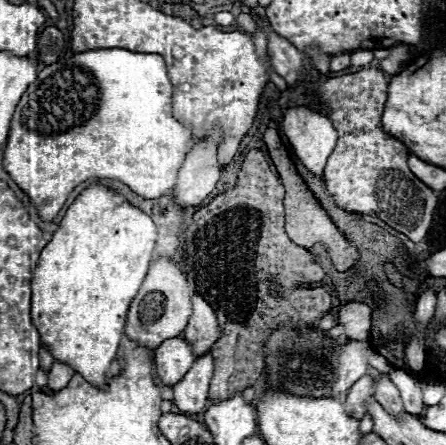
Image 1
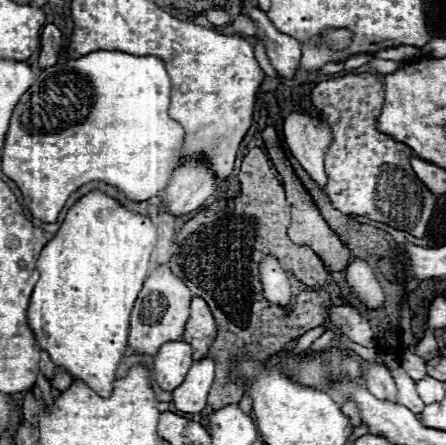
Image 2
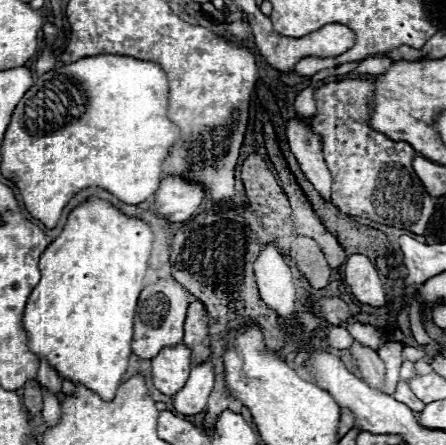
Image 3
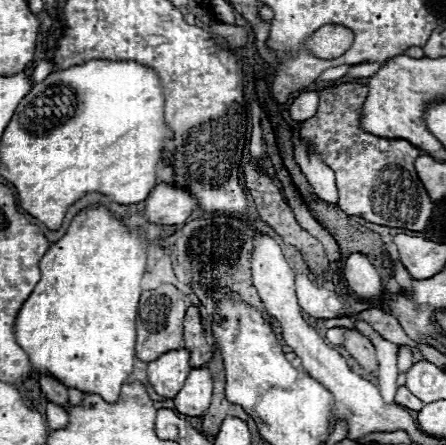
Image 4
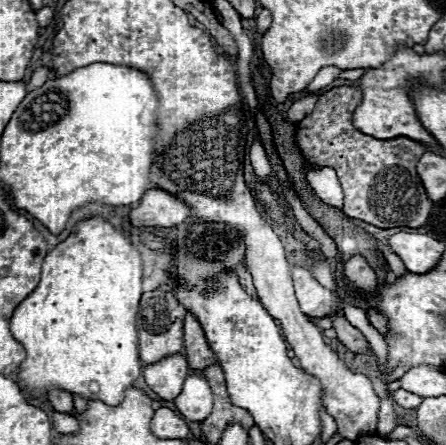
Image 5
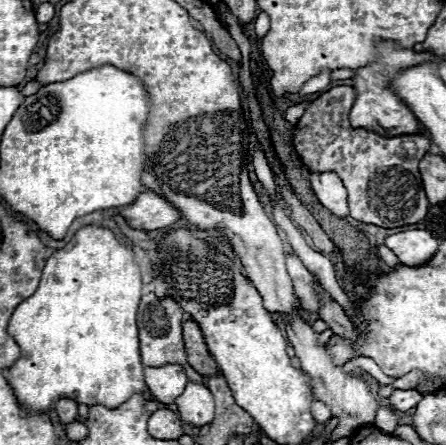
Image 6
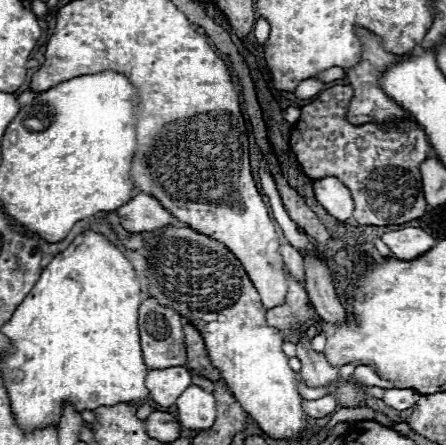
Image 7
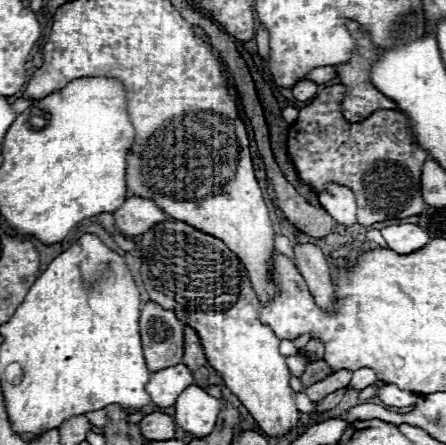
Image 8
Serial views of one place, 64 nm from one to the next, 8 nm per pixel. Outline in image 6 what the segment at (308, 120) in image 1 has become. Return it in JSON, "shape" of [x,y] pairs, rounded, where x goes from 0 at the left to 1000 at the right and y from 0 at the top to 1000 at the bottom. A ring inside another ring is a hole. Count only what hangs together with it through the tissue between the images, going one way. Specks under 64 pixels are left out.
{"shape":[[[749,387],[695,391],[695,409],[709,445],[726,467],[735,467],[758,490],[780,485],[780,436],[767,418],[767,404]]]}

